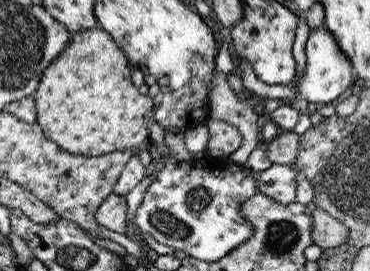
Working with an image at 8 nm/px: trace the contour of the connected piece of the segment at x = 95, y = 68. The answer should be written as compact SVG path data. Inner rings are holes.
M101 28L72 34L60 55L44 68L32 95L36 110L35 123L43 136L68 153L88 157L127 150L149 138L148 127L153 117L152 98L142 89L130 85L130 68L121 49Z

